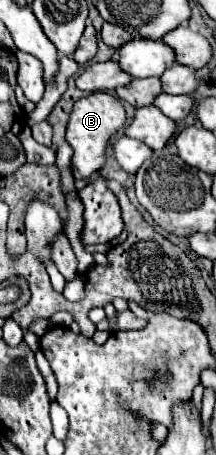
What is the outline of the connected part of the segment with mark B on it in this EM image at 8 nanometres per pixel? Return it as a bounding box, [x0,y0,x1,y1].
[65,93,125,179]

